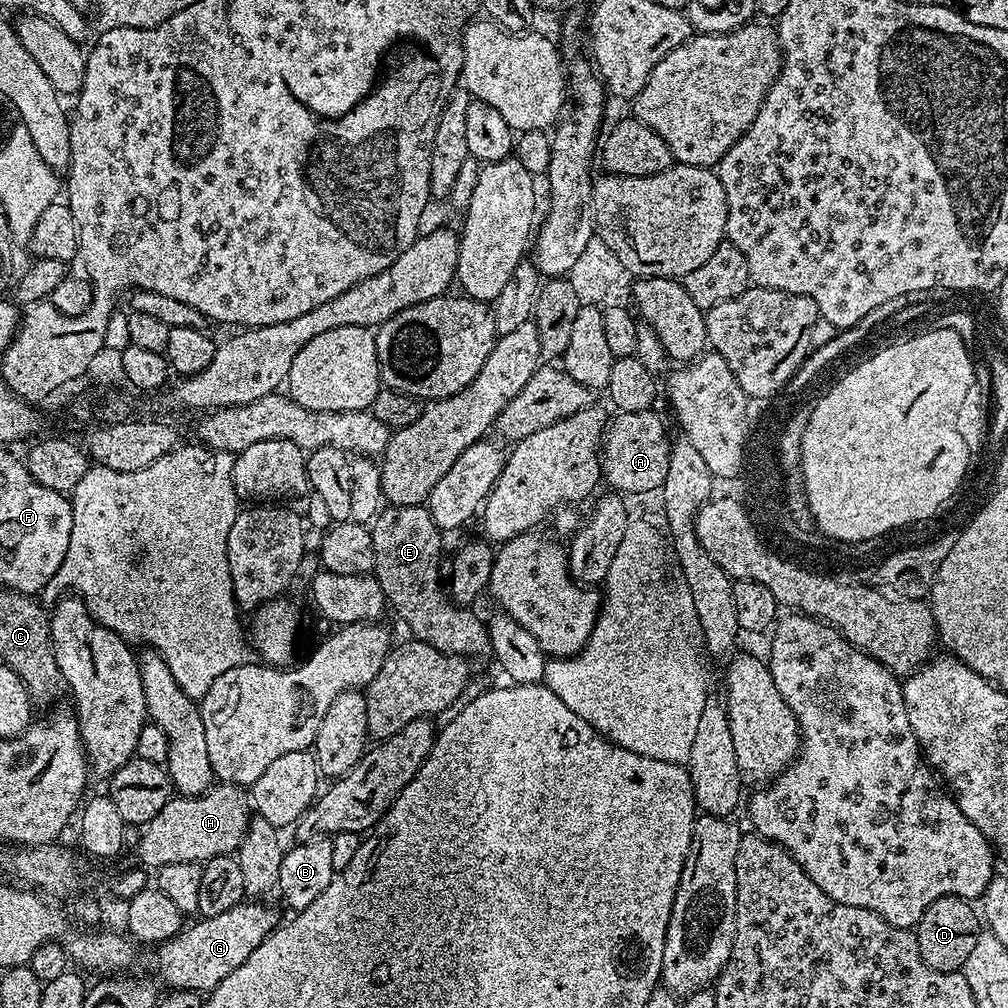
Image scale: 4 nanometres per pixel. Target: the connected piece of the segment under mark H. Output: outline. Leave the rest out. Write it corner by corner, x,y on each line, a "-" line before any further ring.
216,782
202,796
173,795
157,816
140,828
139,863
159,870
171,864
200,864
215,856
235,853
249,819
250,800
243,787

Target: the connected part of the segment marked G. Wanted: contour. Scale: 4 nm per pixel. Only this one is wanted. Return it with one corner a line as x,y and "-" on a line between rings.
252,898
214,914
197,919
197,924
185,927
179,934
155,949
156,968
169,989
185,988
191,992
207,994
233,970
238,970
250,954
281,923
279,916
270,905

